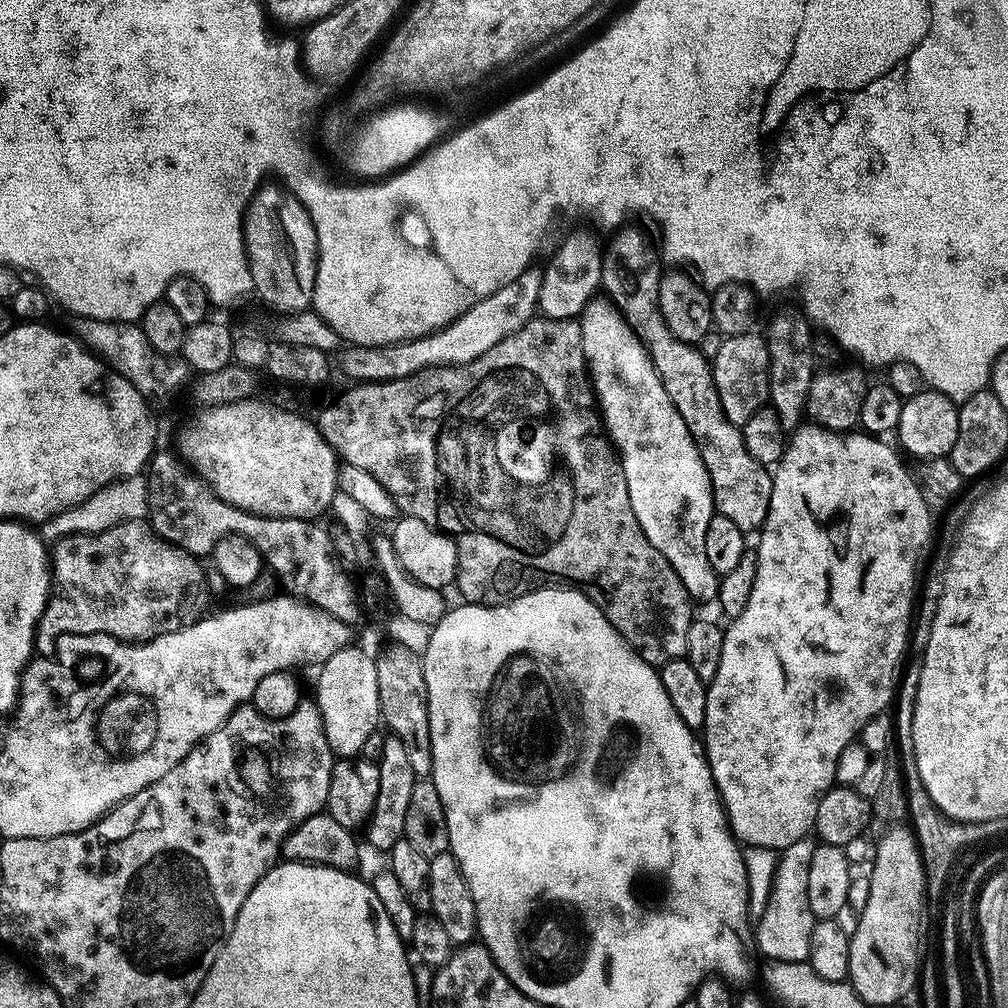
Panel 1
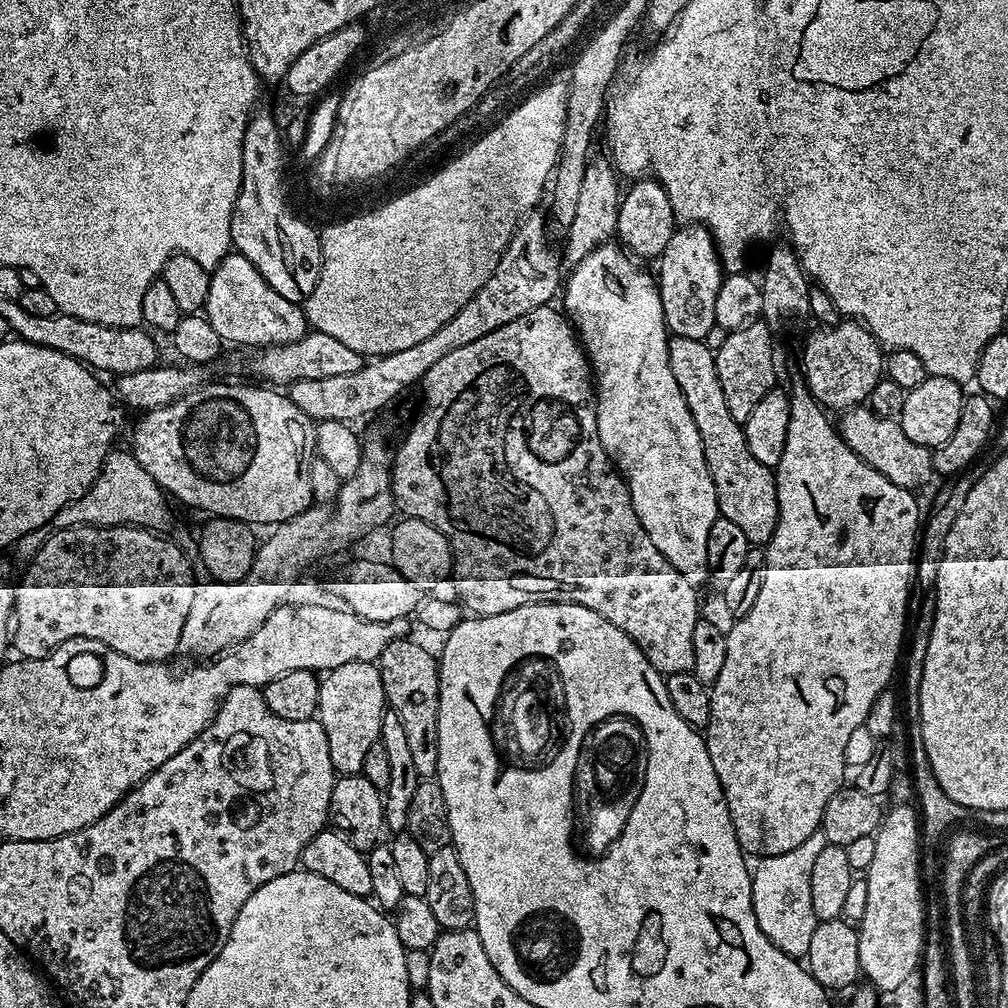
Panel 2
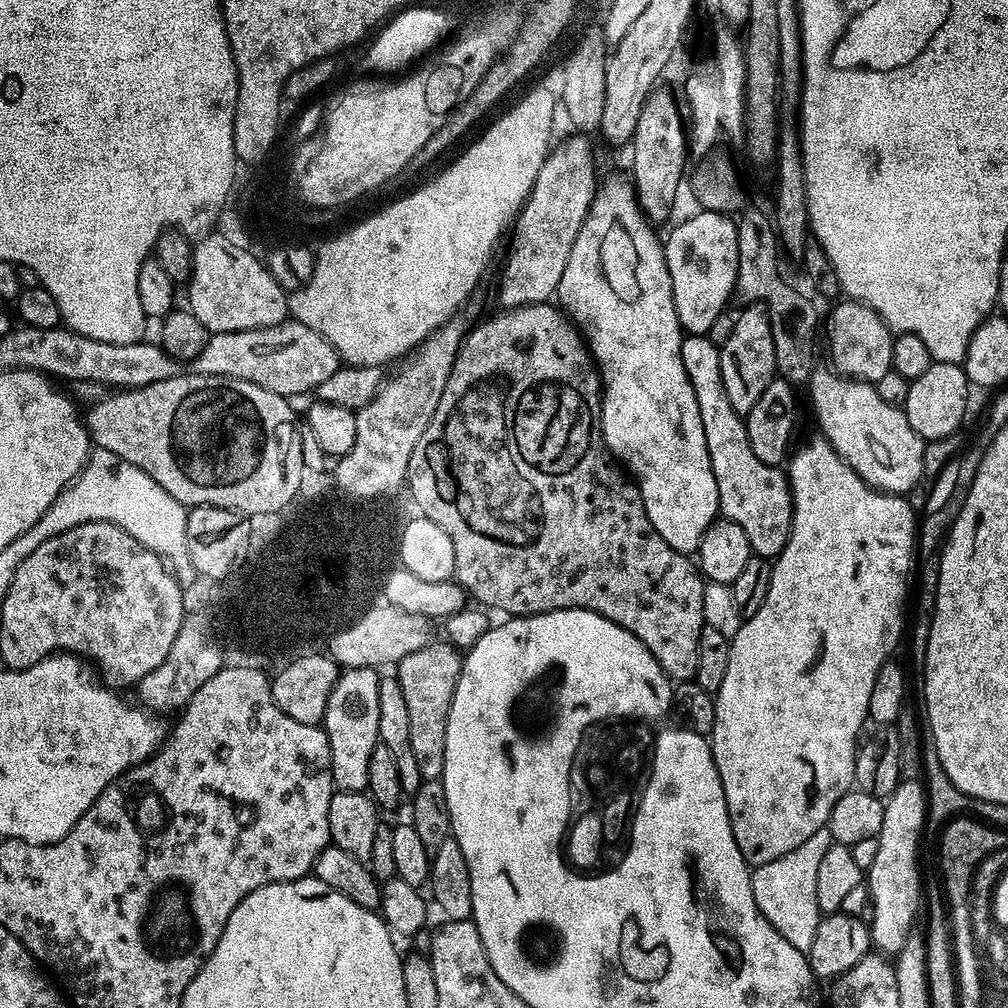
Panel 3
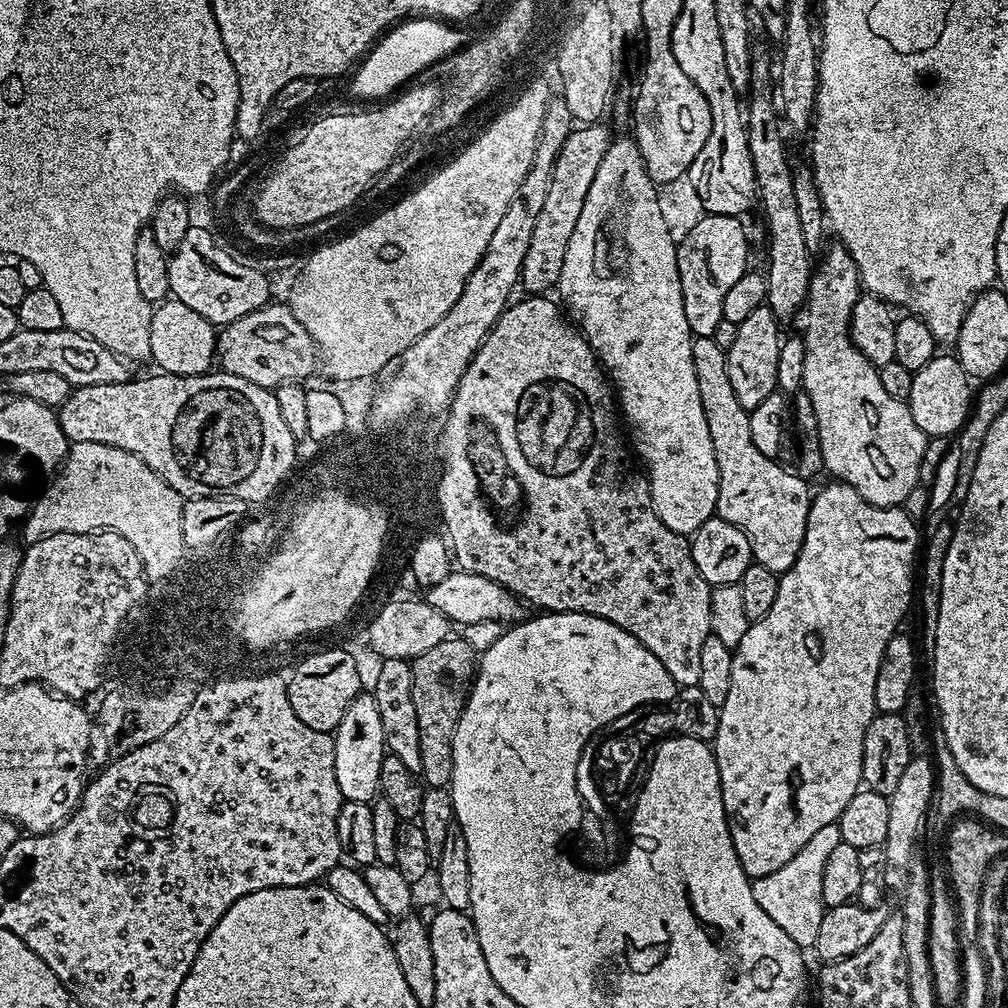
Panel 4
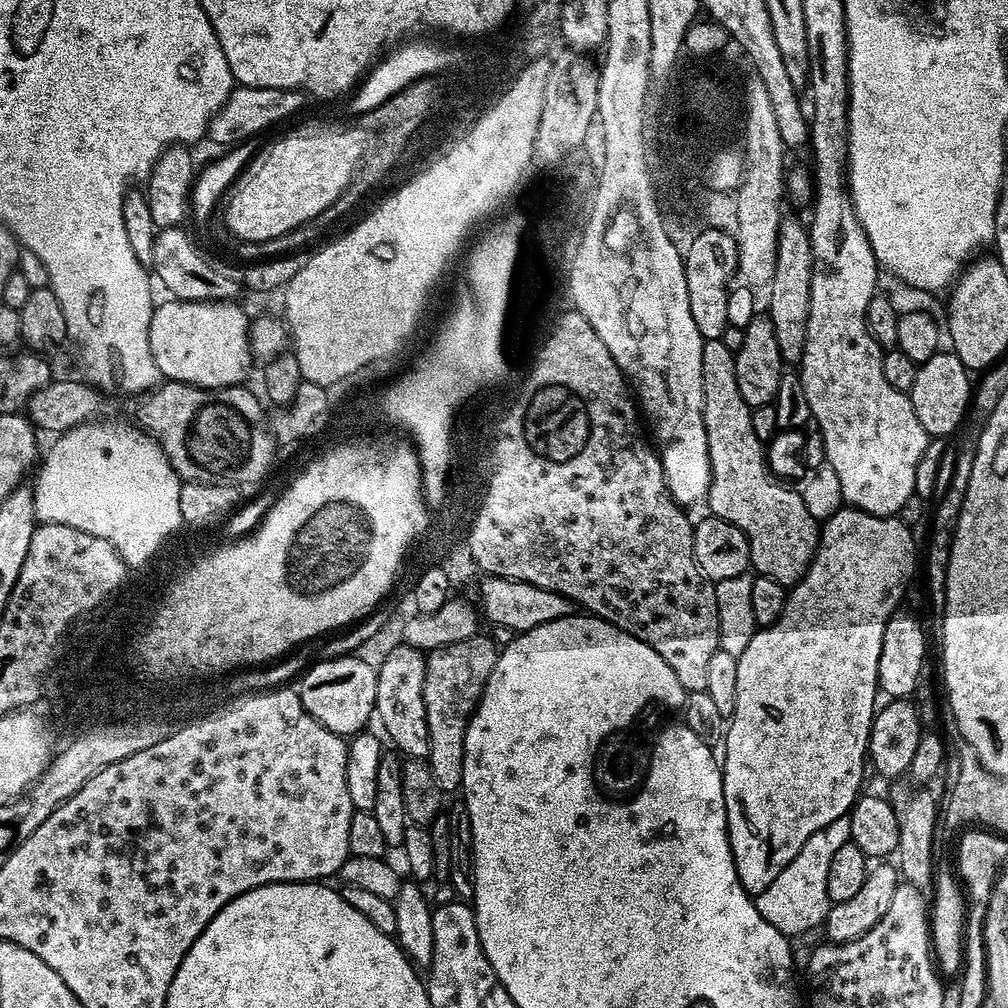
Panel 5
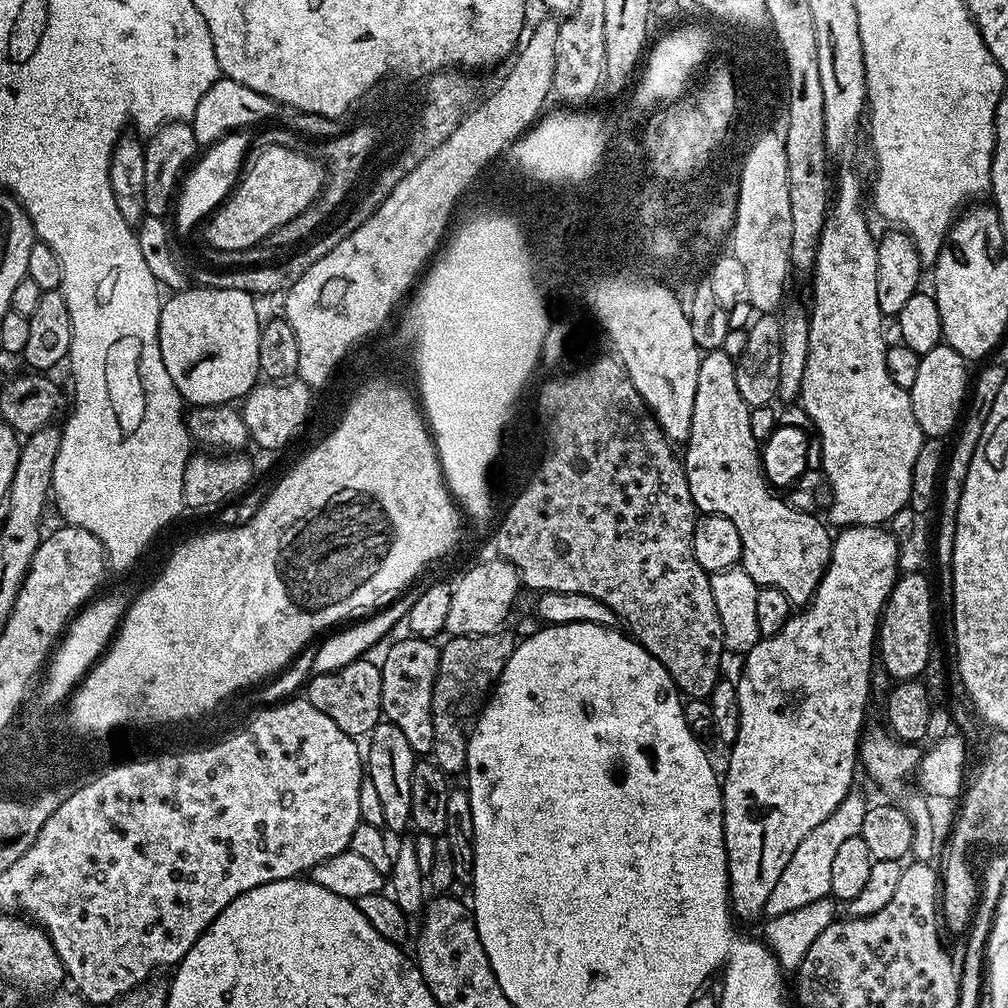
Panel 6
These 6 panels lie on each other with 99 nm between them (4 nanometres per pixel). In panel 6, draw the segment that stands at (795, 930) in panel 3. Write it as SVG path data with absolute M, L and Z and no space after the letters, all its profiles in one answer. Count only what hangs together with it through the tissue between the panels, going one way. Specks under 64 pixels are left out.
M853 790L846 798L842 798L842 802L838 802L838 810L834 810L834 814L826 818L826 822L814 826L814 830L810 830L810 834L806 834L806 838L798 842L798 850L790 852L790 862L786 862L786 870L782 870L774 890L770 890L770 898L766 898L763 911L765 917L790 914L790 910L810 906L810 902L823 900L831 893L830 874L835 854L842 847L842 842L859 836L862 818L866 818L869 807L870 800L867 800L859 790Z

